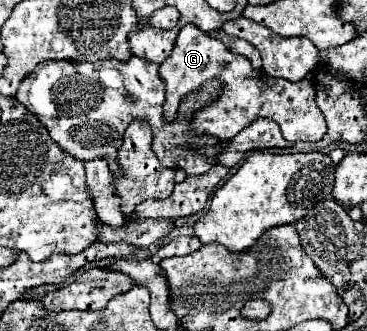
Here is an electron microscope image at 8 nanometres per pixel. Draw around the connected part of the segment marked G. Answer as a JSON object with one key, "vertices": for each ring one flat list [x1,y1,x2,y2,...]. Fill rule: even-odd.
{"vertices":[[183,26,179,32,171,56,161,64,159,76,165,82,167,100,163,104,163,116,169,120,177,118,179,104,193,90,199,90,205,82,215,78,223,80,223,90,219,102,211,102,197,110,191,118,191,126,197,134,207,134,219,140,231,140,237,130,243,130,257,116,275,120,281,126,285,140,305,140,317,142,325,134,325,118,315,104,315,86,309,80,289,82,283,78,271,78,263,70,253,70,245,56,233,54,221,40,211,38,197,26]]}

